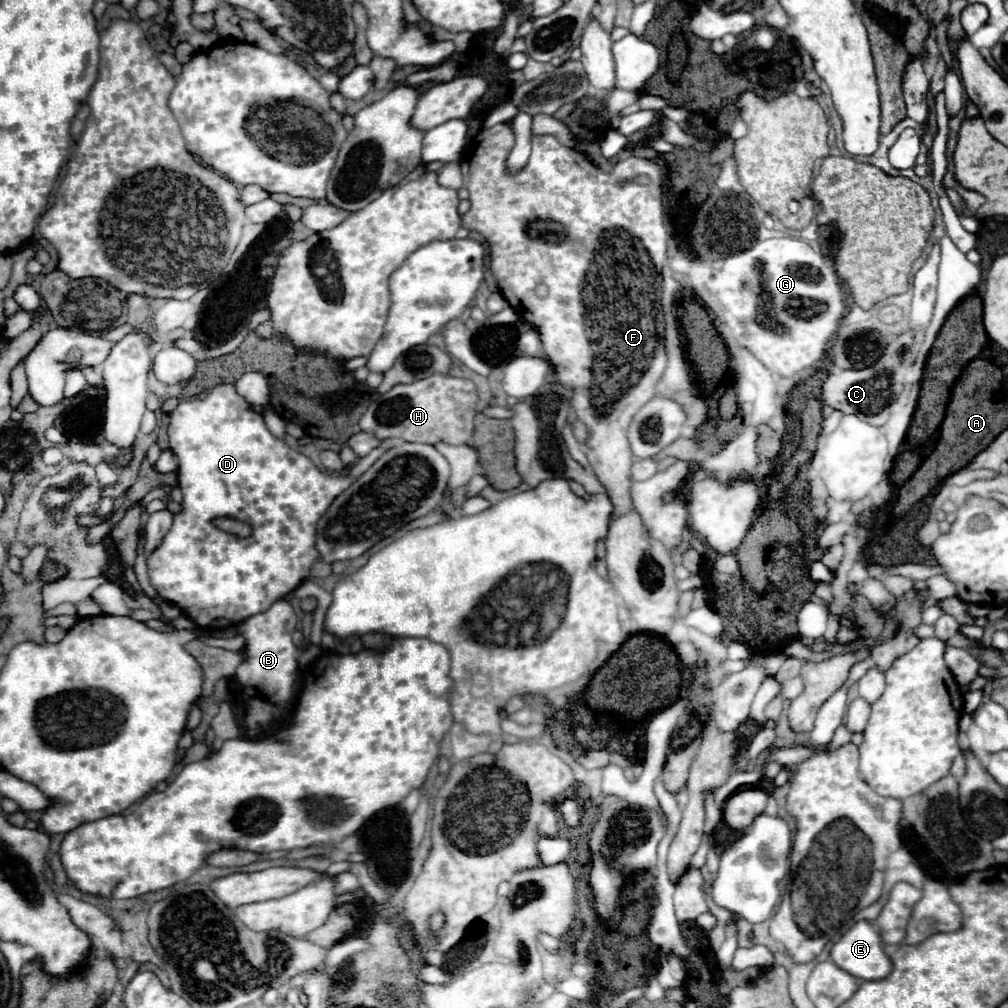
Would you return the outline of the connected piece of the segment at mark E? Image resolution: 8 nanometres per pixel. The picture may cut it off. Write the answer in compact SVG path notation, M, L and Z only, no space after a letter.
M857 921L831 947L831 961L863 981L879 981L891 973L891 961L883 953L879 931L869 921Z

